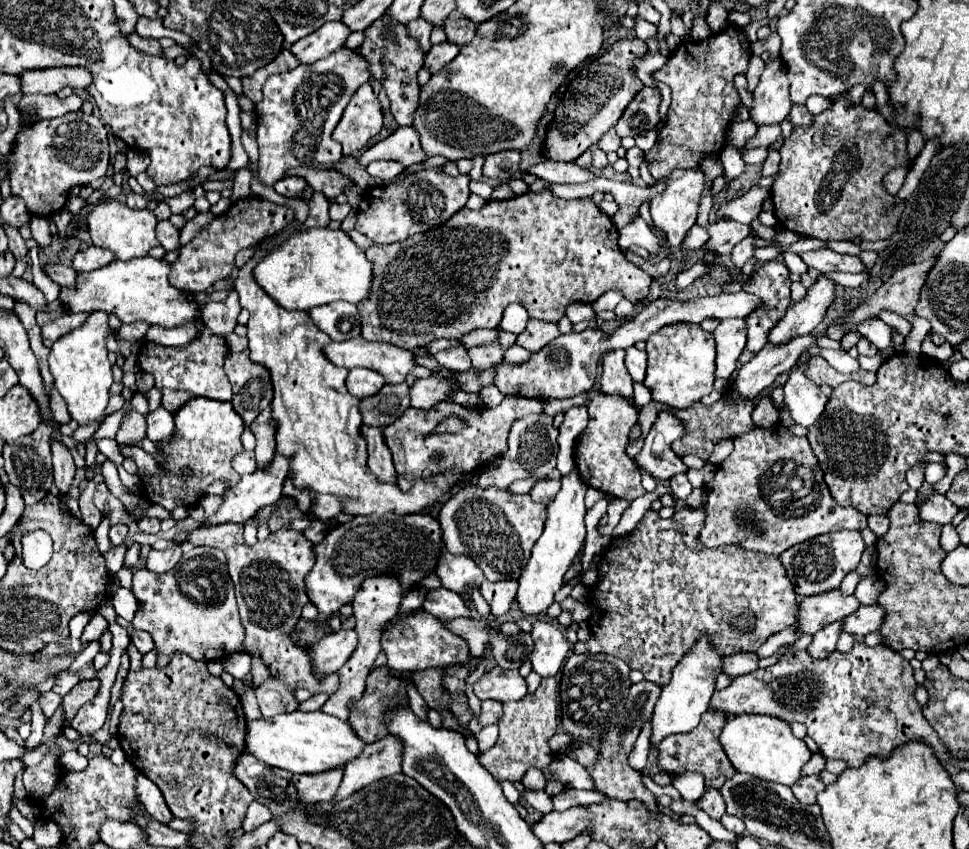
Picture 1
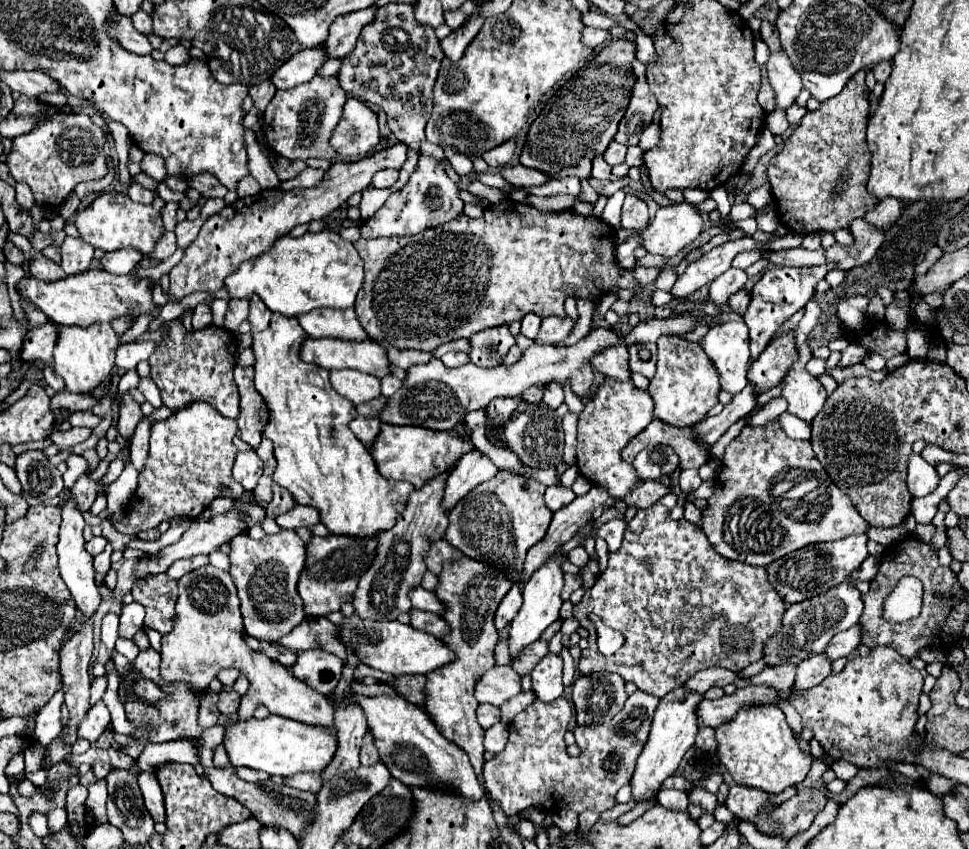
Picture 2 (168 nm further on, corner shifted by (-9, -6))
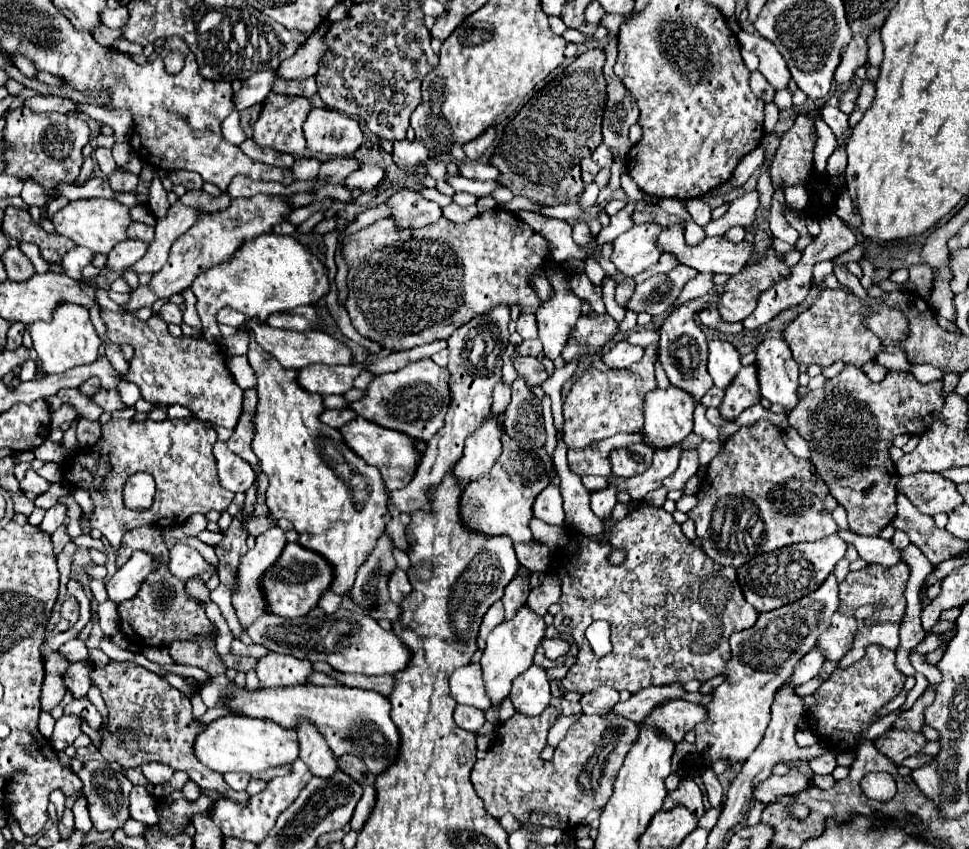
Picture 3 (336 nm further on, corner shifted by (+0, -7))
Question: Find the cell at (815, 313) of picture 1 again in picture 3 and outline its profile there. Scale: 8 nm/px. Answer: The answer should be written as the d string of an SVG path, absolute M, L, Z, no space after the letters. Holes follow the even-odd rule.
M757 363L743 365L735 375L733 383L725 389L725 399L719 405L719 411L725 419L739 417L741 411L753 407L761 401L761 389L757 383Z

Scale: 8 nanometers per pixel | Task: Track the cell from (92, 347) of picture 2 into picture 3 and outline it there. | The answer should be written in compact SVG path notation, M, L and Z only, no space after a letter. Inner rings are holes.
M63 303L61 307L57 307L53 313L53 321L33 323L31 339L33 339L33 349L37 351L37 355L43 363L43 371L47 375L61 375L73 367L89 365L93 361L97 361L99 347L101 347L101 339L89 319L89 311L85 307L73 305L73 303Z

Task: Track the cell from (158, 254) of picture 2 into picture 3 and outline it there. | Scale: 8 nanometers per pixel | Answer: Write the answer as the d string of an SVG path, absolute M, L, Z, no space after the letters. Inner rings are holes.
M131 223L129 229L127 229L127 235L131 239L143 239L145 243L151 243L153 237L155 237L155 229L151 225L145 225L145 223Z

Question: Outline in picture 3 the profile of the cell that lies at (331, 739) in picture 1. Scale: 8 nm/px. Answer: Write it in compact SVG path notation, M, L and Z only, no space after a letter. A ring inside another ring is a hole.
M229 715L205 727L205 731L195 741L195 755L205 767L217 773L243 771L255 775L259 771L267 771L269 767L273 769L281 765L291 765L299 757L299 743L295 731L279 727L271 719Z

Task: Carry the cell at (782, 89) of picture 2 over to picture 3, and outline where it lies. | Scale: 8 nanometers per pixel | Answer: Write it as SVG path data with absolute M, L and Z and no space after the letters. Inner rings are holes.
M743 29L737 33L737 39L739 39L743 49L753 51L759 57L759 61L761 61L759 63L759 71L771 83L771 87L775 91L787 89L787 85L791 81L791 73L787 69L785 59L777 51L777 47L773 43L769 43L767 39L755 37L755 35L751 35L751 33L743 31Z

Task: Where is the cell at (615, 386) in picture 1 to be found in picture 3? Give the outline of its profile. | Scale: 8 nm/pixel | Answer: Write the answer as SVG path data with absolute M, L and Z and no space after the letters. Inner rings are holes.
M591 313L589 317L579 317L563 349L563 359L573 361L573 359L601 355L605 349L605 343L611 341L617 335L617 331L619 331L619 323L609 315Z

